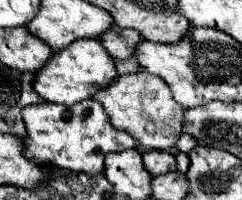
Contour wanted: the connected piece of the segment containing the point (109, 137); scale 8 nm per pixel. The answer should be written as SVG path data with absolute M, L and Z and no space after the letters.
M84 100L72 106L48 102L32 104L22 108L22 118L28 130L28 136L24 138L26 144L24 154L40 164L52 164L72 172L100 174L104 172L104 156L108 152L140 148L140 144L136 144L136 140L132 140L128 132L118 132L116 128L112 128L108 114L104 112L104 108L100 108L100 102L96 100Z

